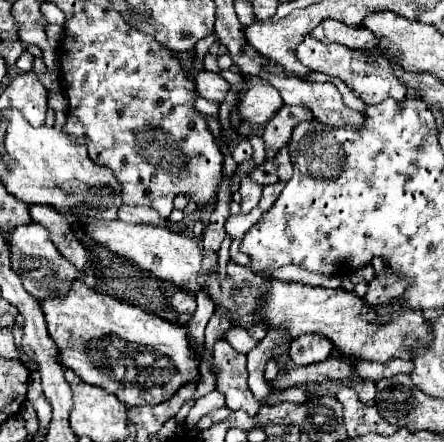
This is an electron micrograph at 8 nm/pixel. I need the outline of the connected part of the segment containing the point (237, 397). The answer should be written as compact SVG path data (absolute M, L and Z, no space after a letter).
M218 340L212 354L212 370L216 374L216 390L226 396L230 410L244 410L250 416L258 414L260 404L248 390L246 356L236 352L226 340Z

